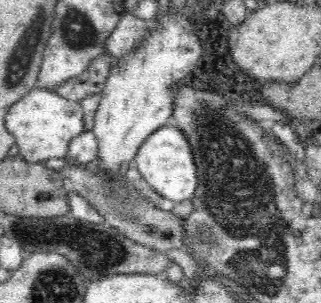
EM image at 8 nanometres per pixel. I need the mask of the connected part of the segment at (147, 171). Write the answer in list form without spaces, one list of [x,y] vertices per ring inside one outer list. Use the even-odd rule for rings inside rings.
[[[174,124],[160,127],[149,135],[139,148],[134,164],[153,191],[171,200],[175,205],[195,197],[199,181],[192,147],[186,135]]]

